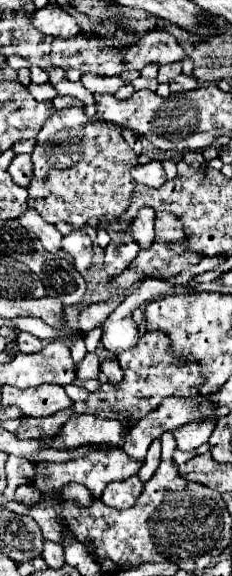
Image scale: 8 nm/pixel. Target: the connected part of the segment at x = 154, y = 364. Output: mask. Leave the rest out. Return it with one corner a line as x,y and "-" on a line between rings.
145,333
139,337
139,343
121,353
121,369
125,373
121,385
113,387
109,383
101,385
99,391
87,393
81,387
66,385
64,389
73,401
73,405
61,413
55,413
53,417
45,419
33,419
27,417
21,429
17,431
19,439
39,439
39,437
53,437
61,425
71,417
71,415
81,415
81,413
93,413
101,419
117,419
123,423
125,429
131,429
141,417
145,417
149,411
157,409
157,405
171,395
177,397
193,397
199,393
201,385
201,373
197,373
197,365
185,365
185,361
173,361
169,357
169,337
165,333

